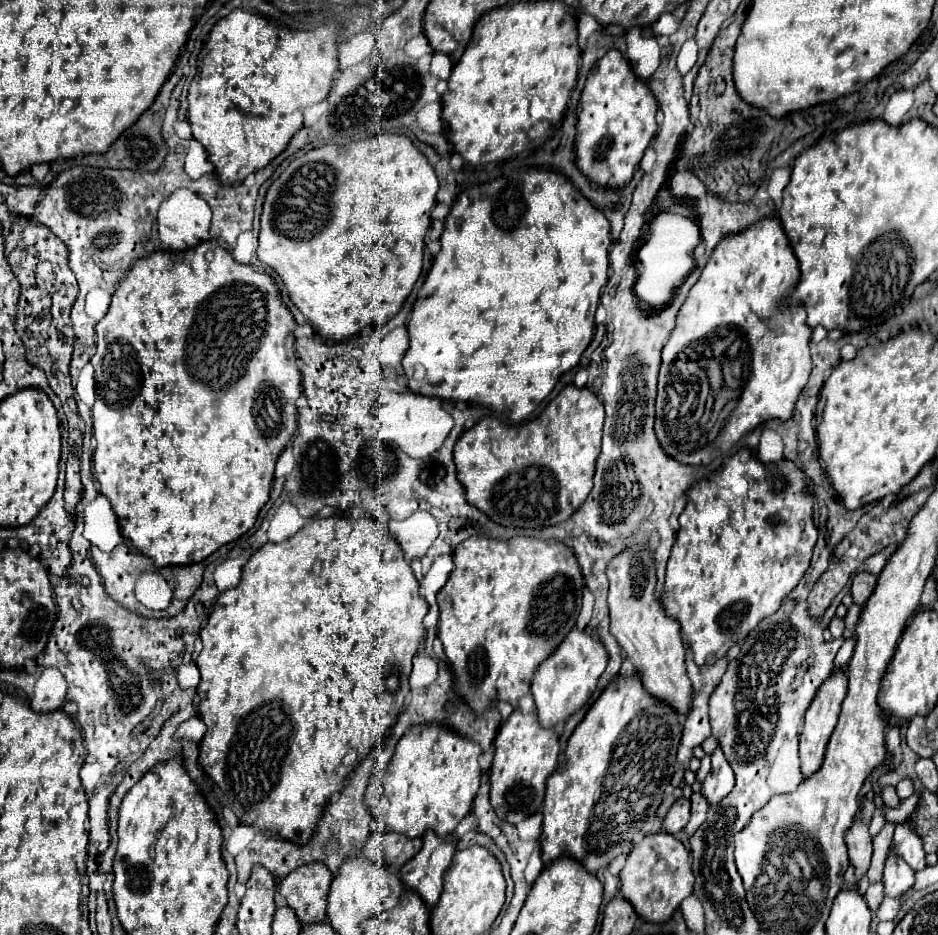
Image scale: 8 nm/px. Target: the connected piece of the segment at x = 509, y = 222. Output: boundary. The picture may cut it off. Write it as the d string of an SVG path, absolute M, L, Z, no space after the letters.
M524 169L514 177L498 177L488 183L472 185L462 191L452 205L452 211L446 217L444 233L440 237L442 249L434 257L432 269L418 291L418 299L414 303L414 311L408 321L410 347L402 359L404 373L408 377L408 387L414 393L440 397L446 401L476 401L494 411L512 411L514 424L521 423L540 405L540 401L554 389L558 377L580 363L580 355L590 345L594 337L594 311L598 307L600 291L608 281L608 247L610 239L610 223L600 209L596 209L580 189L562 173L550 169Z

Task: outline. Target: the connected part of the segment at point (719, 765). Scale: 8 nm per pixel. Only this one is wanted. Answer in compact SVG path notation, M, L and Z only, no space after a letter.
M716 747L712 753L712 769L708 777L702 781L702 795L708 799L710 805L720 803L734 787L734 771L726 761L722 747Z

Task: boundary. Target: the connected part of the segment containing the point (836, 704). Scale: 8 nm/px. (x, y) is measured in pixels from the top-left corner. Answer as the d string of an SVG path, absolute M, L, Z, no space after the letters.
M836 671L832 673L816 691L808 711L806 711L806 719L804 719L804 729L802 729L802 735L800 735L800 763L802 763L802 775L804 777L810 777L814 775L820 765L822 765L822 759L824 759L824 749L826 749L826 743L838 723L838 713L840 713L840 703L846 695L846 671Z

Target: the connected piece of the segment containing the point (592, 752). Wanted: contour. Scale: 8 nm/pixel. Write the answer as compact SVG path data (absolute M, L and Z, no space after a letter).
M618 675L618 679L612 679L612 683L608 683L608 687L602 691L602 695L592 703L592 707L588 709L586 717L578 723L578 727L574 729L572 737L568 739L568 747L566 747L566 761L562 765L558 765L558 769L550 775L550 779L546 781L546 799L544 799L544 823L542 823L542 835L540 835L540 845L542 845L542 859L544 865L548 865L550 861L558 859L558 857L574 857L576 861L580 861L590 873L596 873L600 867L608 865L610 859L614 859L620 853L620 843L622 841L632 841L632 837L636 833L642 831L644 823L656 815L656 809L660 807L662 799L664 799L664 791L670 785L670 779L674 775L674 765L676 765L676 749L680 745L680 737L682 737L682 725L678 719L678 713L672 705L652 697L644 685L640 675Z

